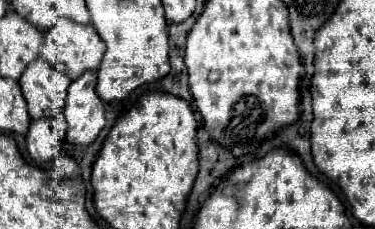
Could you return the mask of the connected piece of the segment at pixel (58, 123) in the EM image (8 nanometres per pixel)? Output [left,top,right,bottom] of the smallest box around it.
[25,113,65,161]

